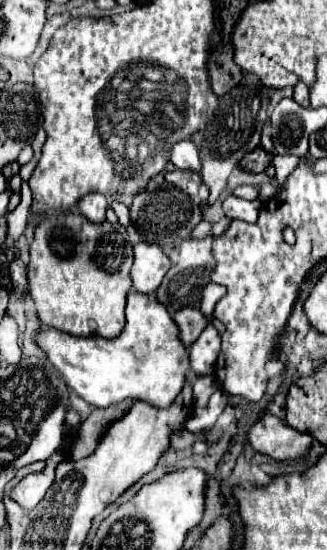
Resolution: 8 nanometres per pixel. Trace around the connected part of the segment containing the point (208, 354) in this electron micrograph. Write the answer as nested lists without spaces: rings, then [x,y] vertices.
[[[209,324],[203,334],[191,344],[191,370],[197,374],[209,374],[213,372],[217,354],[219,354],[219,334]]]

